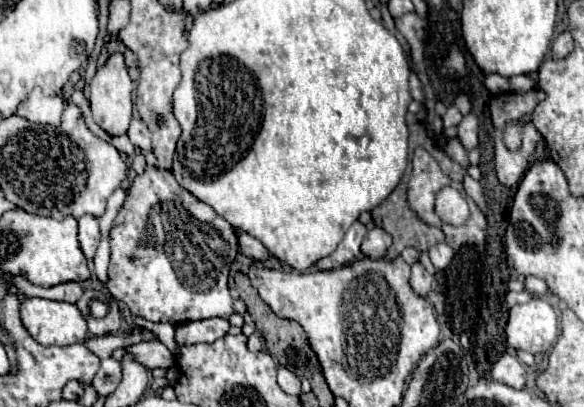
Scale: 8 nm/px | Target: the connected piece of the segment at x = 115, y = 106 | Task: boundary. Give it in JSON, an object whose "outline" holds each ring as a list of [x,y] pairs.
{"outline":[[[122,53],[110,55],[108,61],[102,67],[98,67],[94,79],[90,81],[90,105],[92,105],[94,121],[108,135],[116,137],[116,135],[124,135],[128,131],[128,125],[132,119],[132,79],[124,65]]]}

